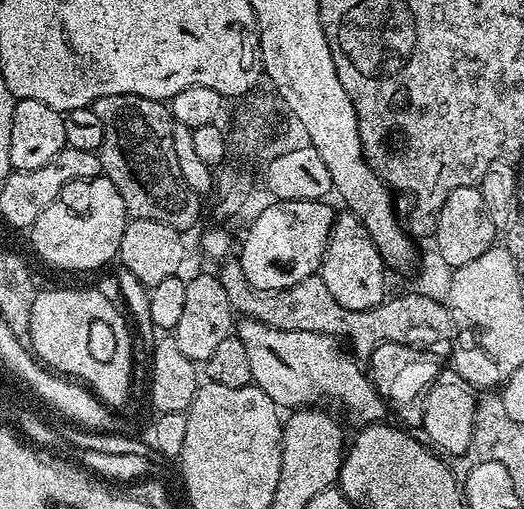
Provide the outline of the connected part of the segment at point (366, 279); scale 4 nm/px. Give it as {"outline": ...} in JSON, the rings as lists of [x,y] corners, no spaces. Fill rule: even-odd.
{"outline":[[[349,210],[339,211],[334,217],[330,240],[320,265],[320,279],[324,286],[328,286],[332,298],[336,298],[336,302],[340,302],[340,306],[347,310],[375,308],[388,296],[386,272],[388,265],[382,259],[376,242],[372,242],[372,234],[368,234],[364,222]]]}

